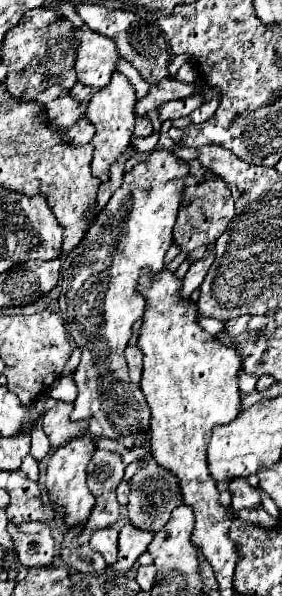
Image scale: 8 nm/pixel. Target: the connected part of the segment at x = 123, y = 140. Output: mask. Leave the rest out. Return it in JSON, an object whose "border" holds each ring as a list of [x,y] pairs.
{"border":[[[115,72],[111,82],[97,90],[93,94],[93,98],[87,104],[85,116],[89,118],[89,122],[95,126],[95,136],[91,140],[91,144],[95,146],[95,154],[93,154],[93,162],[91,162],[91,170],[93,174],[101,180],[107,182],[109,180],[109,166],[117,160],[117,156],[129,146],[131,136],[133,136],[133,128],[135,128],[135,114],[133,114],[133,106],[135,106],[137,98],[135,98],[135,88],[129,82],[129,78],[121,72]]]}

